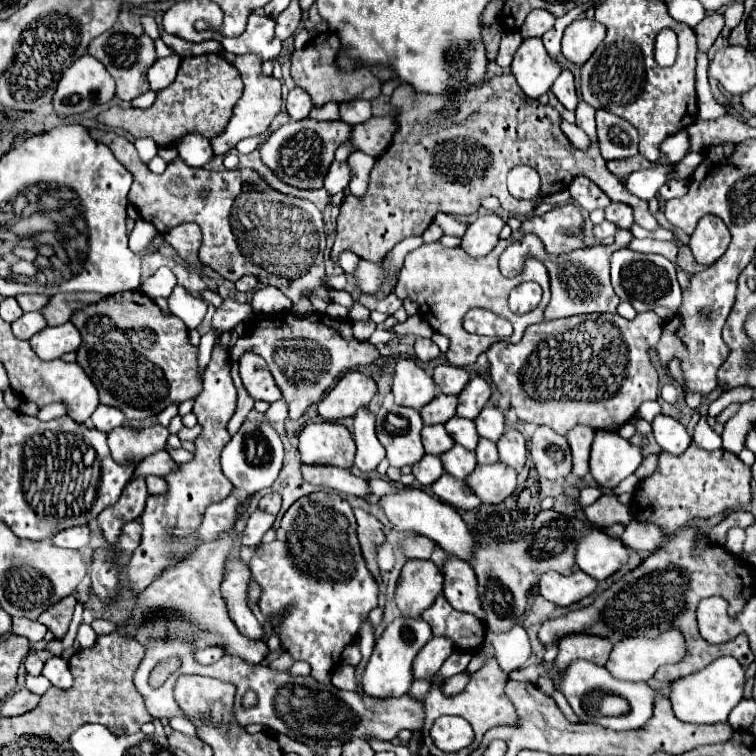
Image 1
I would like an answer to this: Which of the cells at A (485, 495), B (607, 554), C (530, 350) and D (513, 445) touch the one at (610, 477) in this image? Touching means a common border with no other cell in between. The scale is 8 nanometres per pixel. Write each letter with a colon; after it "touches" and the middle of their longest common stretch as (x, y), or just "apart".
A: apart
B: apart
C: touches (607, 430)
D: apart

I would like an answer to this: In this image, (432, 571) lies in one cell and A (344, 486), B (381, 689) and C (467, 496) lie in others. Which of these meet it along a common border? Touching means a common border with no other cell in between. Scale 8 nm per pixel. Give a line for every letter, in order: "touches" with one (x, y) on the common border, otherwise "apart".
A: apart
B: touches (410, 616)
C: apart

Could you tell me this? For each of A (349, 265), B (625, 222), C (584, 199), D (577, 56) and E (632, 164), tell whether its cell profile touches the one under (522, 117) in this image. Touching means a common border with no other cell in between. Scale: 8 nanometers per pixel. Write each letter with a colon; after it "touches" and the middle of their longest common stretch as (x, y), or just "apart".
A: touches (351, 252)
B: touches (628, 205)
C: touches (601, 189)
D: apart
E: touches (610, 170)

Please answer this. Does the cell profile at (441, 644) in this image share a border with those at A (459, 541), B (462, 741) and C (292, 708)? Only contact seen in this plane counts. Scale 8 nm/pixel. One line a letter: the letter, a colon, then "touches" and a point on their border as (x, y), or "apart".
A: apart
B: apart
C: apart

